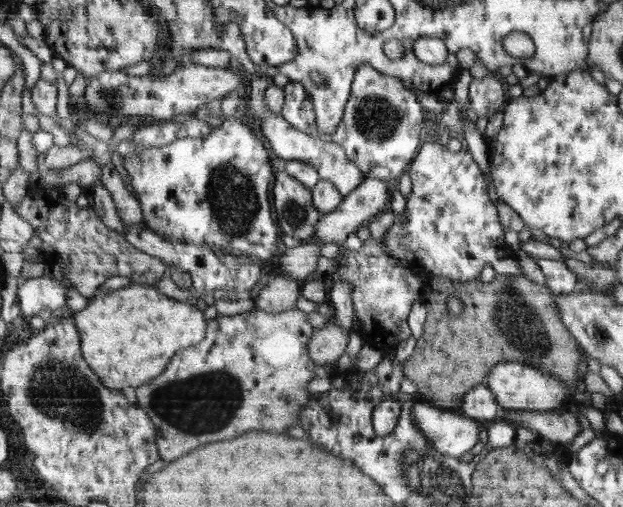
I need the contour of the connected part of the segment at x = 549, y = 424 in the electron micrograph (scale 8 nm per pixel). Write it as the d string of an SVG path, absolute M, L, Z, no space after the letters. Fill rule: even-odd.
M573 407L561 414L560 412L549 411L535 411L535 410L507 410L502 408L501 417L499 420L511 420L517 426L529 427L535 432L539 433L545 439L553 441L554 443L563 445L570 443L579 431L581 431L581 425L579 425L579 417L573 413Z

